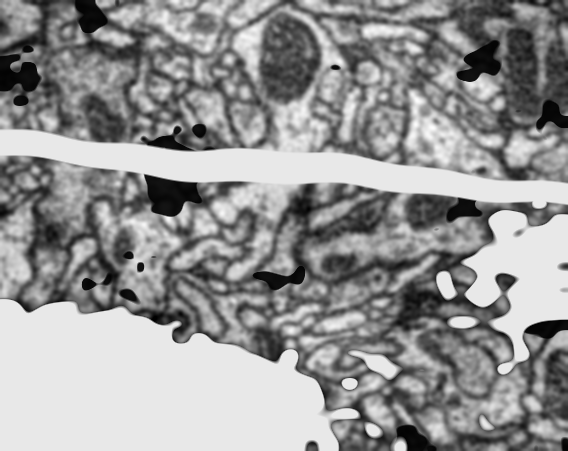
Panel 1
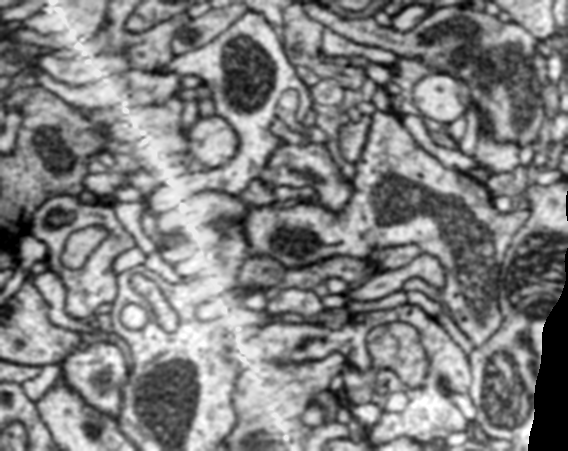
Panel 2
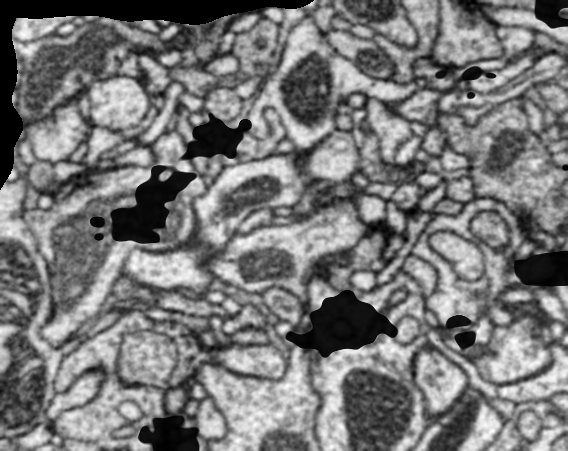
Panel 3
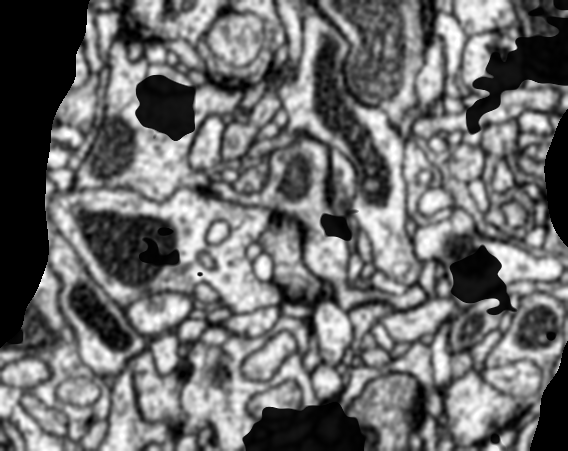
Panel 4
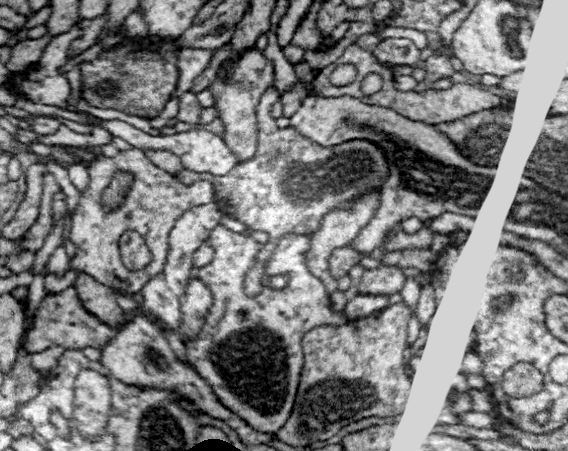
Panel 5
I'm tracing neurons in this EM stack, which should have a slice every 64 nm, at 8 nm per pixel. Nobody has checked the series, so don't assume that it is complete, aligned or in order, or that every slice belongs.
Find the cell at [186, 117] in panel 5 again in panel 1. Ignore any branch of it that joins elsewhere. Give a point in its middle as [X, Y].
[162, 89]

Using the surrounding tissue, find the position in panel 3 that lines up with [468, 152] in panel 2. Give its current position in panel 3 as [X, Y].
[87, 155]

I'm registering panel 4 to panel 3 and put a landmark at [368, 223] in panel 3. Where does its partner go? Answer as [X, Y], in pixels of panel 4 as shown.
[317, 279]

